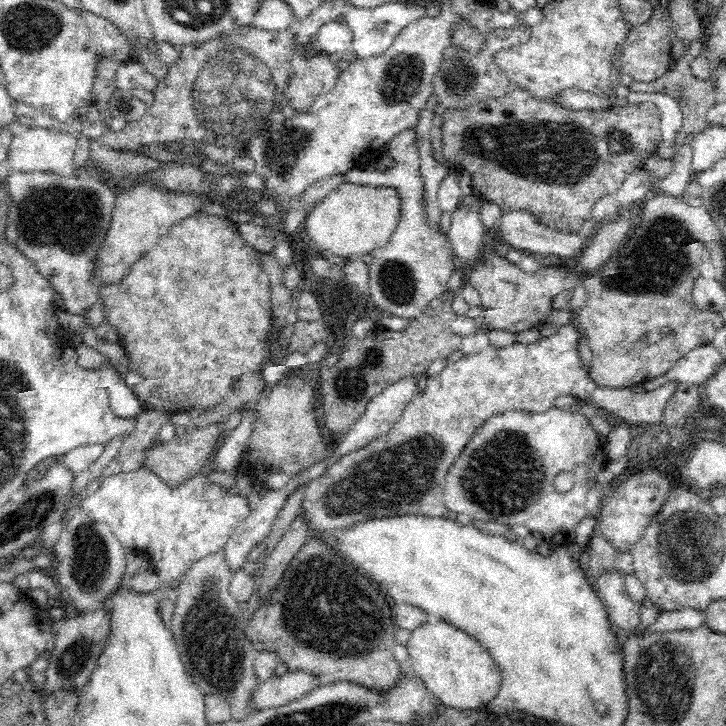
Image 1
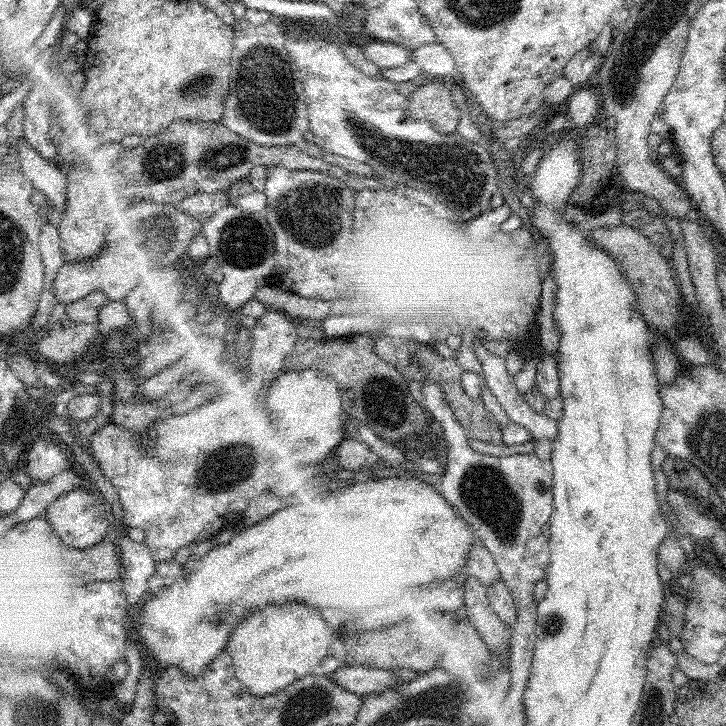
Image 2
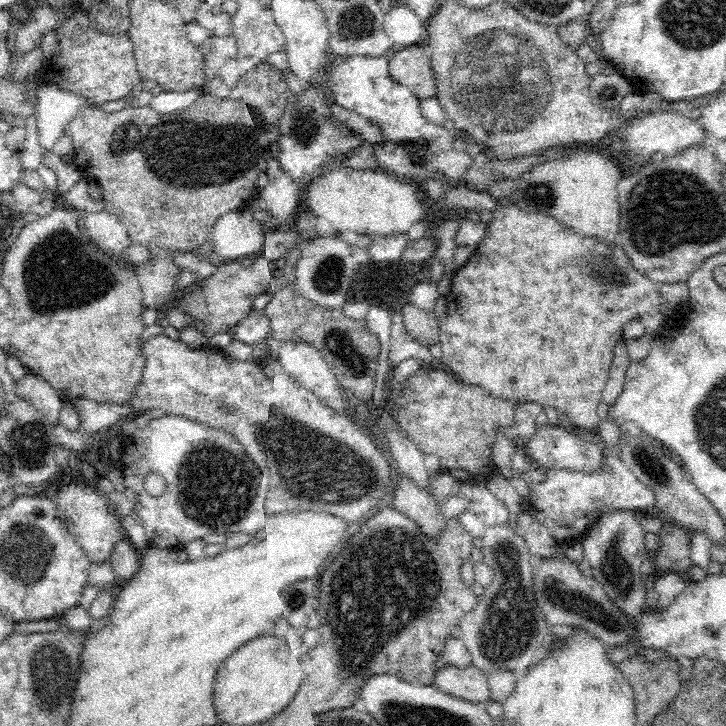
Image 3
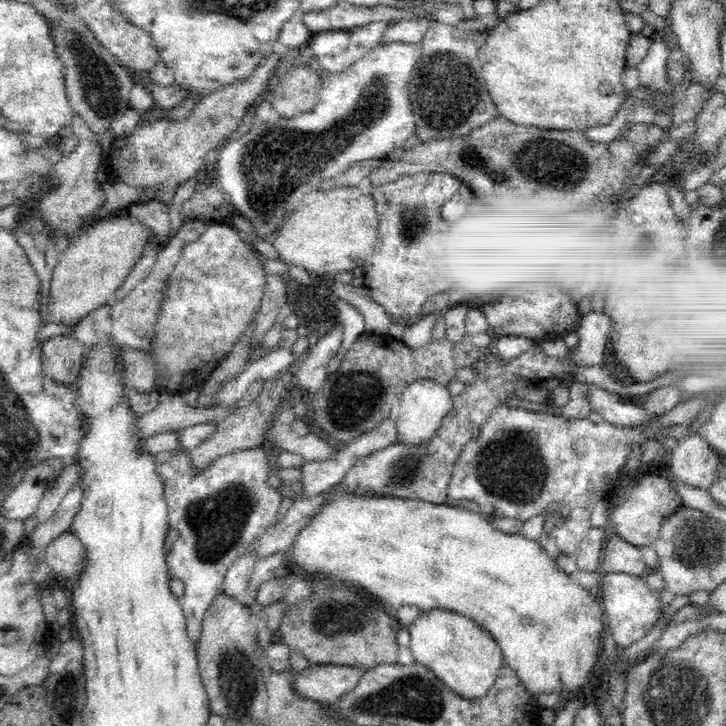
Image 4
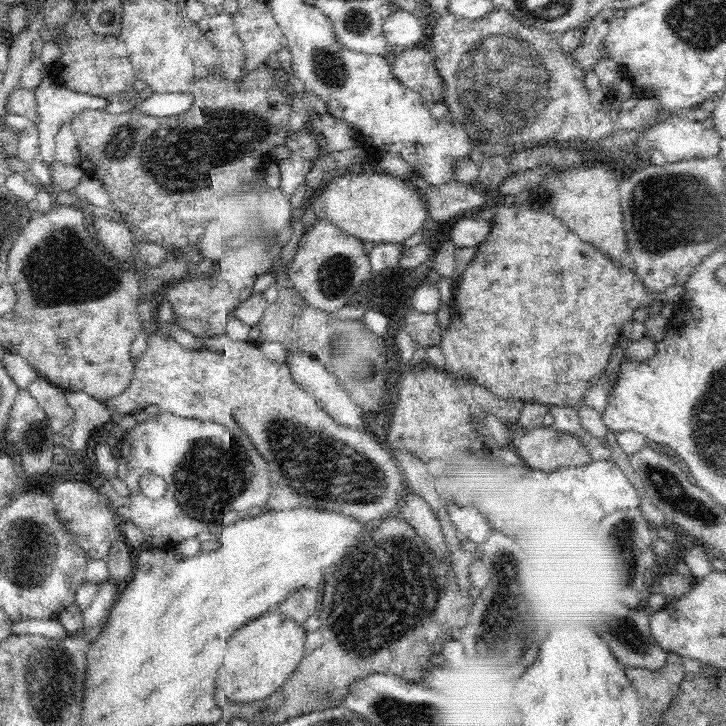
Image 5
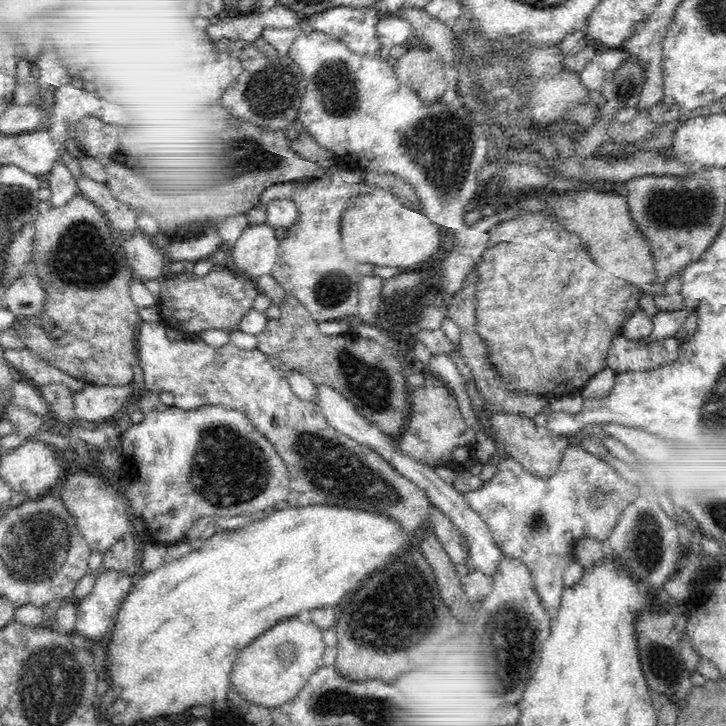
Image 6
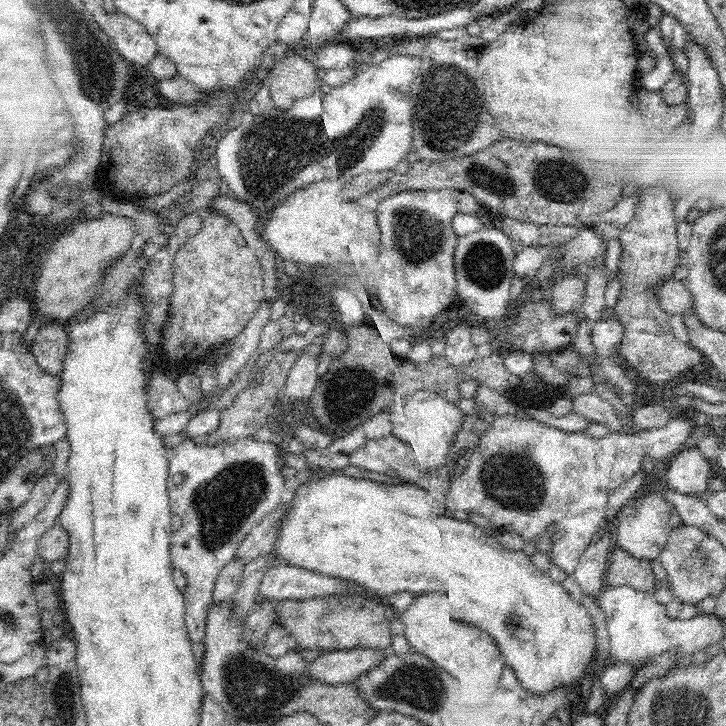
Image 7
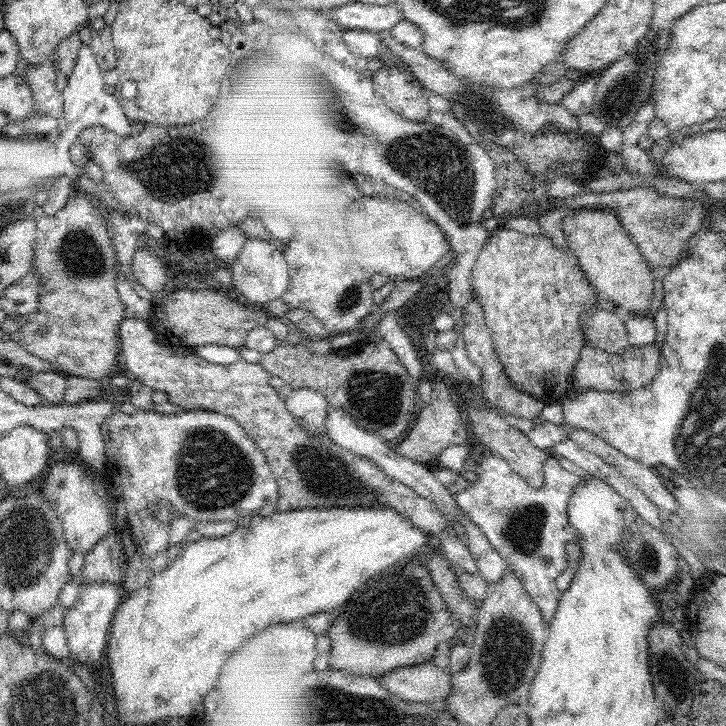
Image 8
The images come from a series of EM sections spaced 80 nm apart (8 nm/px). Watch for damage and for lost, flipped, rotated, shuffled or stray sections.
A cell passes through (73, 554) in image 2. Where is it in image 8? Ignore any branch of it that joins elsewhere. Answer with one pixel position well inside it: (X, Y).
(104, 561)

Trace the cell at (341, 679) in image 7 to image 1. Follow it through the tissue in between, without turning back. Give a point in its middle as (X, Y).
(291, 686)

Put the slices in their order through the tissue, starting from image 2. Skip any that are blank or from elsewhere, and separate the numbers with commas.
2, 7, 4, 8, 6, 1, 5, 3

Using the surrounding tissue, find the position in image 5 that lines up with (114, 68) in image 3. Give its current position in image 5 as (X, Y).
(114, 66)

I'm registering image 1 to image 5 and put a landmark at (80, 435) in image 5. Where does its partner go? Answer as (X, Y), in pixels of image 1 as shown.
(636, 428)

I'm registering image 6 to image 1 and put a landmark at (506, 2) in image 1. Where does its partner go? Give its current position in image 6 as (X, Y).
(224, 12)

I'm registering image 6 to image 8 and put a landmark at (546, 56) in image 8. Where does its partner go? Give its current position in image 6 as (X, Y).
(565, 32)

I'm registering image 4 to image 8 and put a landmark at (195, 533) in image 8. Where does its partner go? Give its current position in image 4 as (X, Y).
(529, 528)

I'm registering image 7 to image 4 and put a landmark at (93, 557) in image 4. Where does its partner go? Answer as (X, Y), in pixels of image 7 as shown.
(90, 545)

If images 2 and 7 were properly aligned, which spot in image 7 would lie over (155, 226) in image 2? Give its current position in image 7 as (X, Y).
(570, 246)

